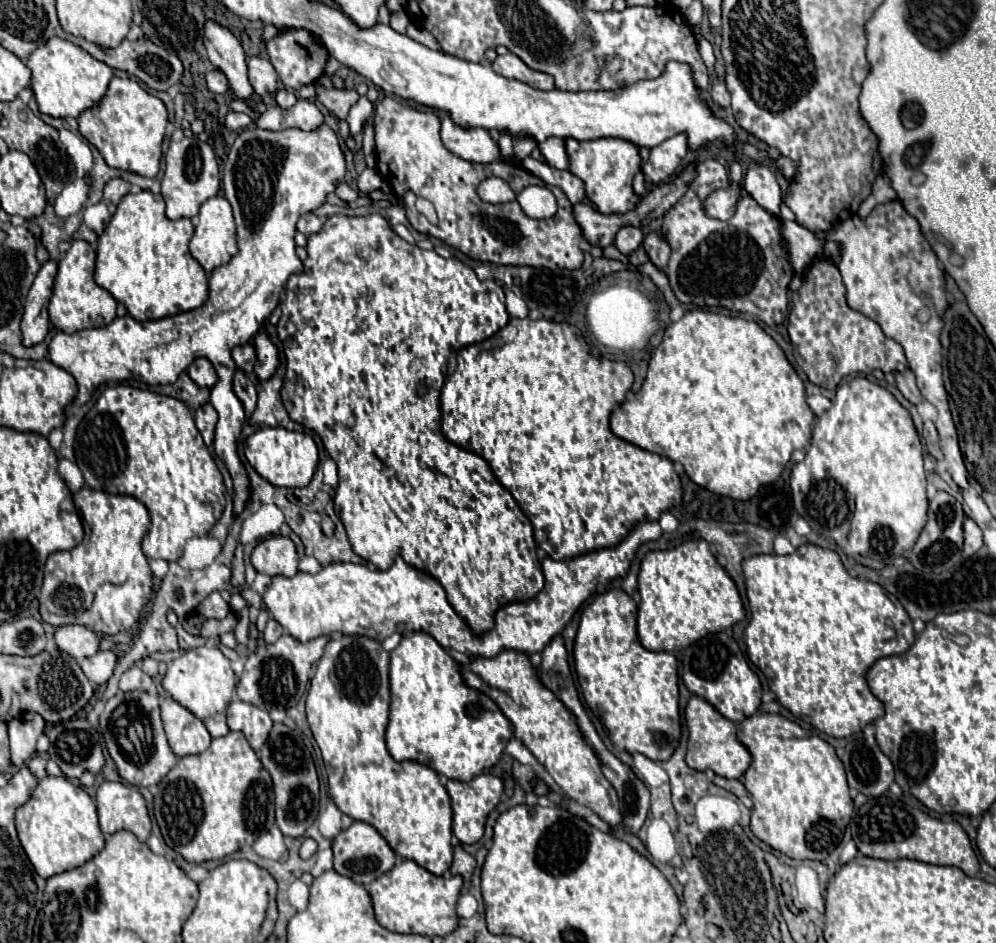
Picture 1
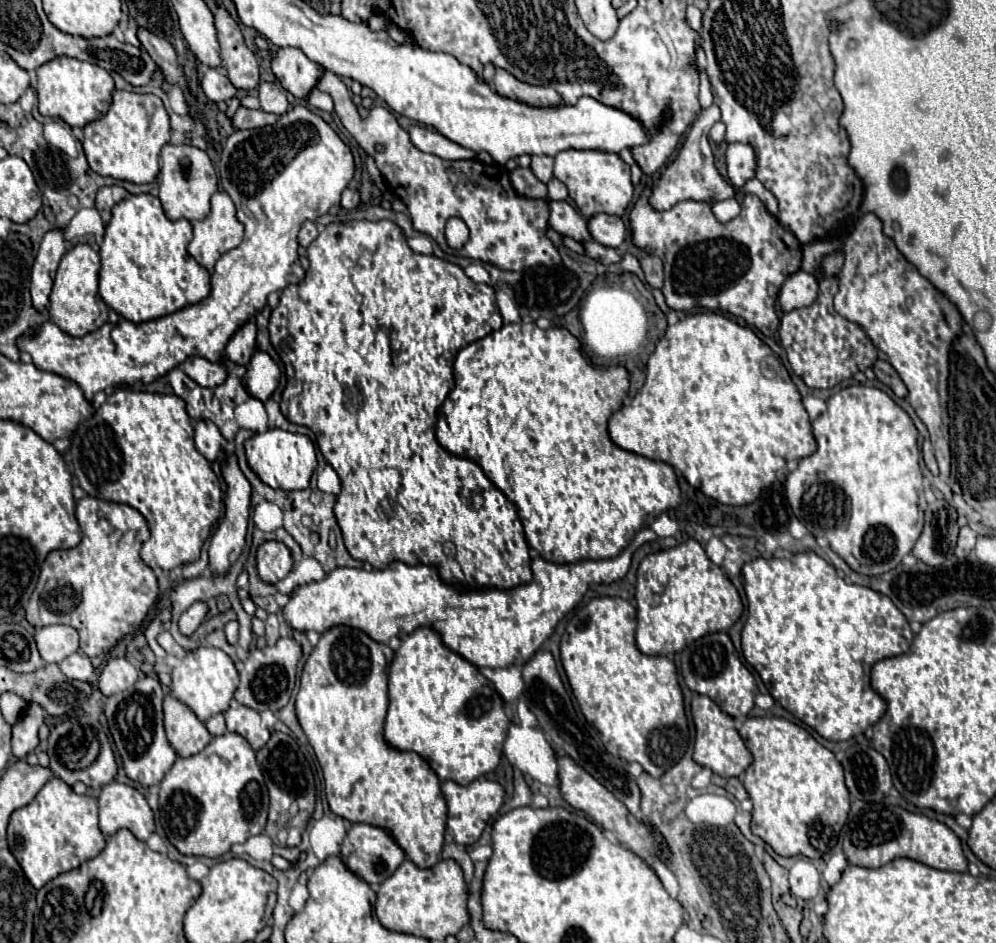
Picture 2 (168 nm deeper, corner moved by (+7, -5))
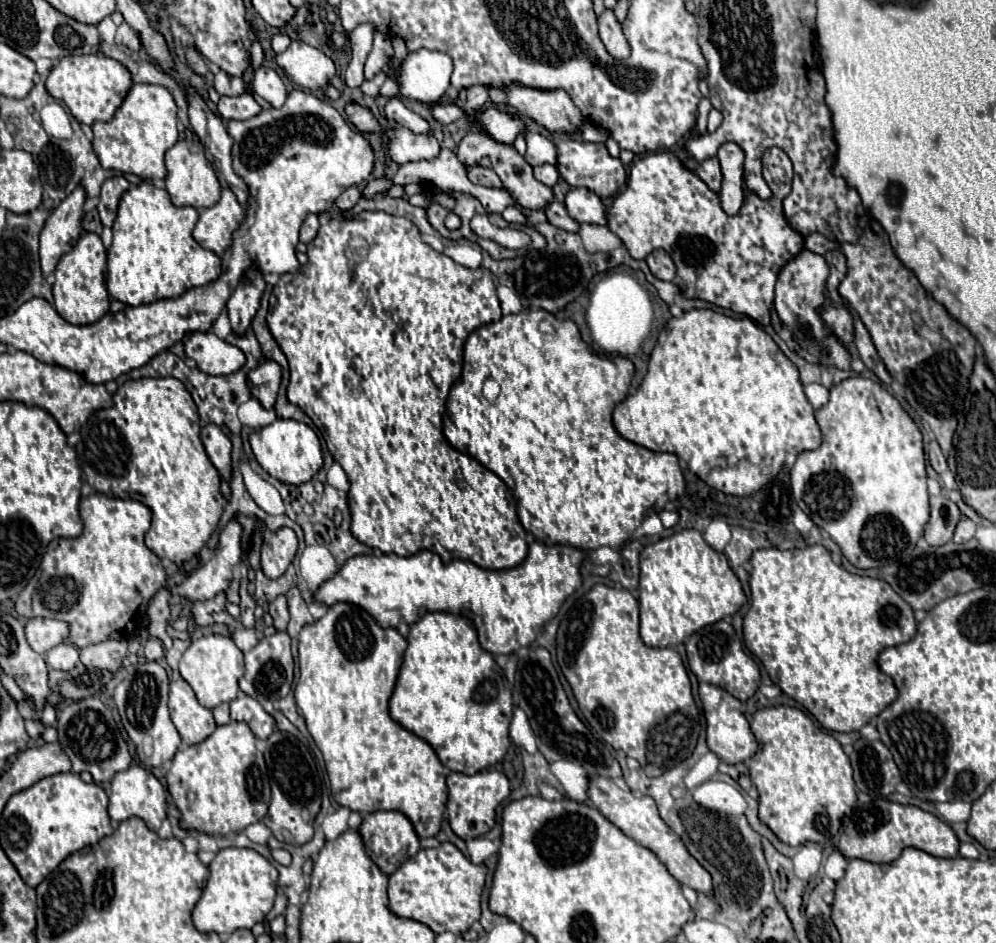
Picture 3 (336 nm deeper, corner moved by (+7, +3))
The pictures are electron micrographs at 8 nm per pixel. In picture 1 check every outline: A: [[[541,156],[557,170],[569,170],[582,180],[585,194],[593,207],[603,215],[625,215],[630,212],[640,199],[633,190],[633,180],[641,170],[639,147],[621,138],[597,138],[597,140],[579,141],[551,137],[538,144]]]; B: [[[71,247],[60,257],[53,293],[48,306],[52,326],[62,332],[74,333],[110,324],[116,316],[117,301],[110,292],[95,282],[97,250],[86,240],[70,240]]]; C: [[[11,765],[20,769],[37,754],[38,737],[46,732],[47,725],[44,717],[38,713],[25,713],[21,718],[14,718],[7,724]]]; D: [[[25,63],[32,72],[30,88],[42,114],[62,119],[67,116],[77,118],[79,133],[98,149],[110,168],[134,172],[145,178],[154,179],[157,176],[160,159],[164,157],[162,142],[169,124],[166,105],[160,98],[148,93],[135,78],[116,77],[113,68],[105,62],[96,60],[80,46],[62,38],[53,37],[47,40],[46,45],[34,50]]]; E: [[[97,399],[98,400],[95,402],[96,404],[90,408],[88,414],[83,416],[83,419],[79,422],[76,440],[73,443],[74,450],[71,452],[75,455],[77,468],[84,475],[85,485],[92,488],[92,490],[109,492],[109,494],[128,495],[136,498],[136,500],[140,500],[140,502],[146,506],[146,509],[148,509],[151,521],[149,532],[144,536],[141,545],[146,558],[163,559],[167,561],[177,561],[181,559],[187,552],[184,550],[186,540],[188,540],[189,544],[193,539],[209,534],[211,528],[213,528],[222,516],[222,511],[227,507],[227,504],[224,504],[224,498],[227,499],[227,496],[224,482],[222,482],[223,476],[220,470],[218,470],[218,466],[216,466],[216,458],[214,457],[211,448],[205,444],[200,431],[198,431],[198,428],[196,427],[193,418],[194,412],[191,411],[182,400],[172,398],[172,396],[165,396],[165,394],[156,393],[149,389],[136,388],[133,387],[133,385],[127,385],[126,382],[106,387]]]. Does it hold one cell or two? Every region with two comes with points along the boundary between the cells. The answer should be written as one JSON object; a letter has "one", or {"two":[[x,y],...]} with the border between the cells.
{"A":{"two":[[565,141],[564,147],[568,158],[567,168]]},"B":"one","C":"one","D":{"two":[[114,75],[101,100],[93,107],[86,109],[78,118]]},"E":"one"}

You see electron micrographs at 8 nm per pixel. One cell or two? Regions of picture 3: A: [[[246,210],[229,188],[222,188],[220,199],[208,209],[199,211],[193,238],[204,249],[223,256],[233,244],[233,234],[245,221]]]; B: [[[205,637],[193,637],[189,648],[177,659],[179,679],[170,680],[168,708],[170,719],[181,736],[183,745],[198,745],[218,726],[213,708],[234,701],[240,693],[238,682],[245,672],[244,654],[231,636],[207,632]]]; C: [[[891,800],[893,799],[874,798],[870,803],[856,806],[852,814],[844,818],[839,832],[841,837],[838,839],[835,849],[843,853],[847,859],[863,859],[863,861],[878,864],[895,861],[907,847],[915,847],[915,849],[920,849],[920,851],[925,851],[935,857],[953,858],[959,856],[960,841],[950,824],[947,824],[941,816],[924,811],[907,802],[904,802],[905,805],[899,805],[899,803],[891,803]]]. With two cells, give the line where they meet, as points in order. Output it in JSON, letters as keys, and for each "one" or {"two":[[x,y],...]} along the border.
{"A":"one","B":{"two":[[180,677],[189,685],[196,698],[211,710]]},"C":"one"}

